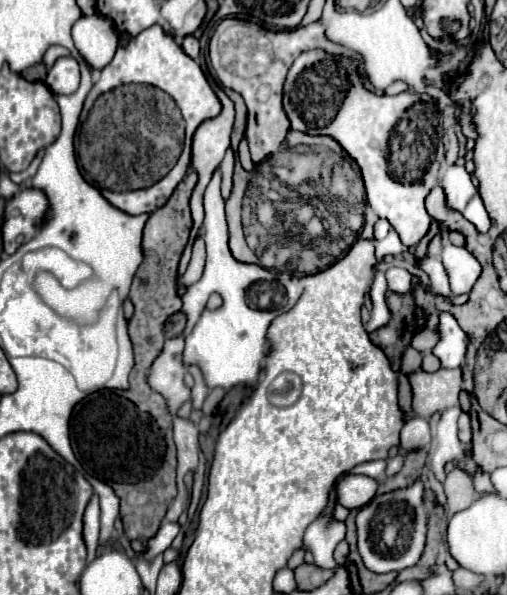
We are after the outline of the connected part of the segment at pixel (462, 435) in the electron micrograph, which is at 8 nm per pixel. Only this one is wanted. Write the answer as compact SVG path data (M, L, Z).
M466 412L460 414L460 420L458 420L458 438L460 442L468 444L470 438L472 438L472 430L470 430L470 416Z

